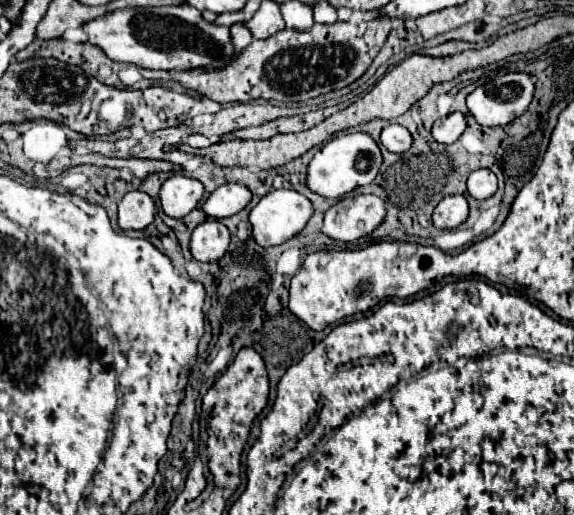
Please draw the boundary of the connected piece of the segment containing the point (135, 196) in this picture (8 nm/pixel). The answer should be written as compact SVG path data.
M140 190L128 192L118 204L118 226L122 230L144 230L154 220L154 200Z

